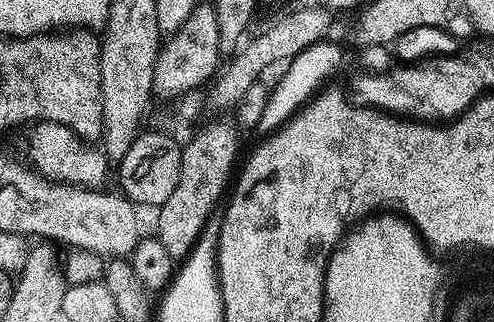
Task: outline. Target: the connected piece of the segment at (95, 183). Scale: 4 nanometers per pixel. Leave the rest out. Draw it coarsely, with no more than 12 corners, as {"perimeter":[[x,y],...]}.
{"perimeter":[[58,121],[29,129],[25,160],[63,185],[101,190],[112,165]]}

